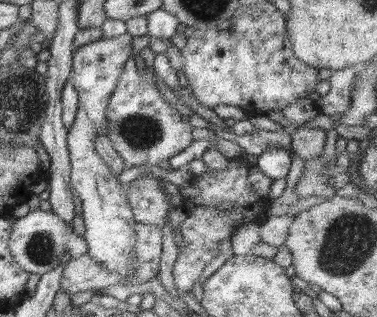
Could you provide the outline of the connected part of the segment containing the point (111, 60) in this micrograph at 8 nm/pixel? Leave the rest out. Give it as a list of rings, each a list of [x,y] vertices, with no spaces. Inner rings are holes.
[[[128,33],[116,38],[103,38],[98,42],[76,48],[73,52],[72,71],[69,76],[71,85],[78,91],[79,105],[75,114],[75,121],[67,129],[67,147],[71,162],[70,186],[73,192],[82,200],[82,220],[84,220],[84,240],[88,245],[88,255],[110,273],[116,273],[120,277],[132,277],[136,268],[130,264],[134,257],[133,248],[137,241],[135,226],[137,218],[134,216],[132,207],[128,202],[127,189],[118,181],[117,176],[111,171],[105,160],[95,149],[95,140],[101,134],[107,132],[107,104],[111,94],[116,88],[120,75],[124,71],[124,65],[133,58],[132,38]]]

